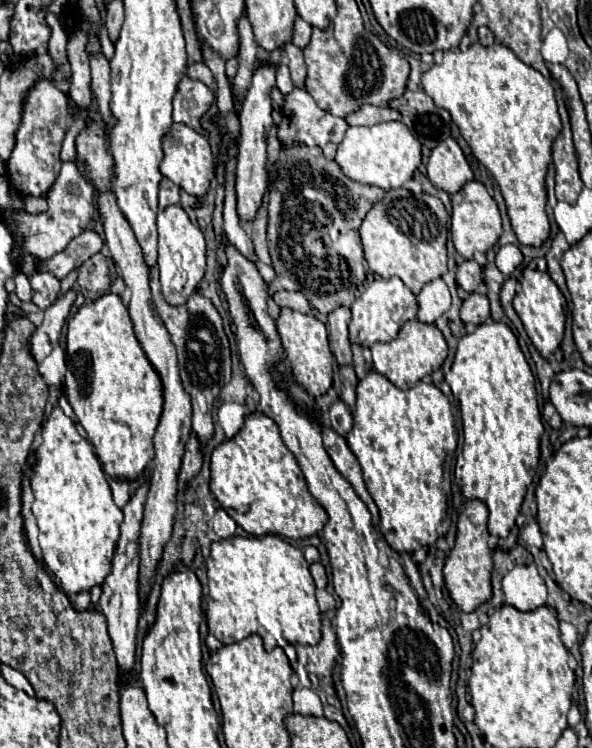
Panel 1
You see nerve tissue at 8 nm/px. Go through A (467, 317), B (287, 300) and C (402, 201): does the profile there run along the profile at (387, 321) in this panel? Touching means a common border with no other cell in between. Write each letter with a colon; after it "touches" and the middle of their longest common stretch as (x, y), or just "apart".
A: apart
B: apart
C: touches (399, 279)

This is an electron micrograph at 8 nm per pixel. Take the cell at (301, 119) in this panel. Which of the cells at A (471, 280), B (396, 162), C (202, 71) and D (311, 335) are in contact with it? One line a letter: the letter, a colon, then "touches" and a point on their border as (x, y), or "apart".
A: apart
B: touches (343, 134)
C: apart
D: apart

